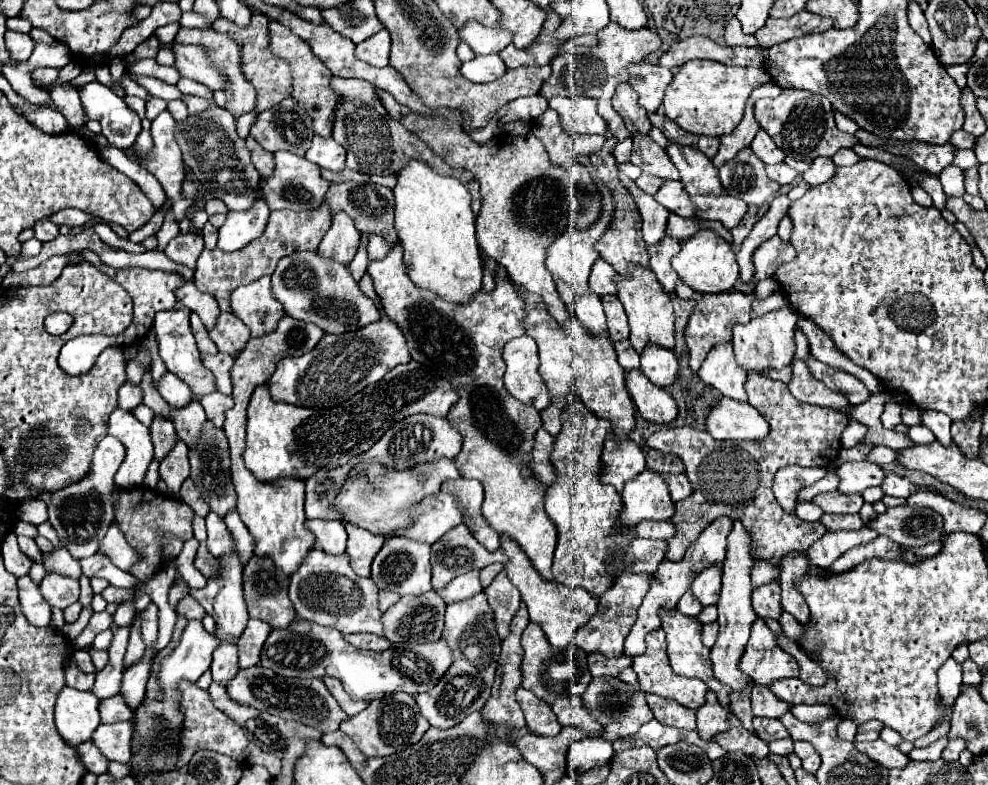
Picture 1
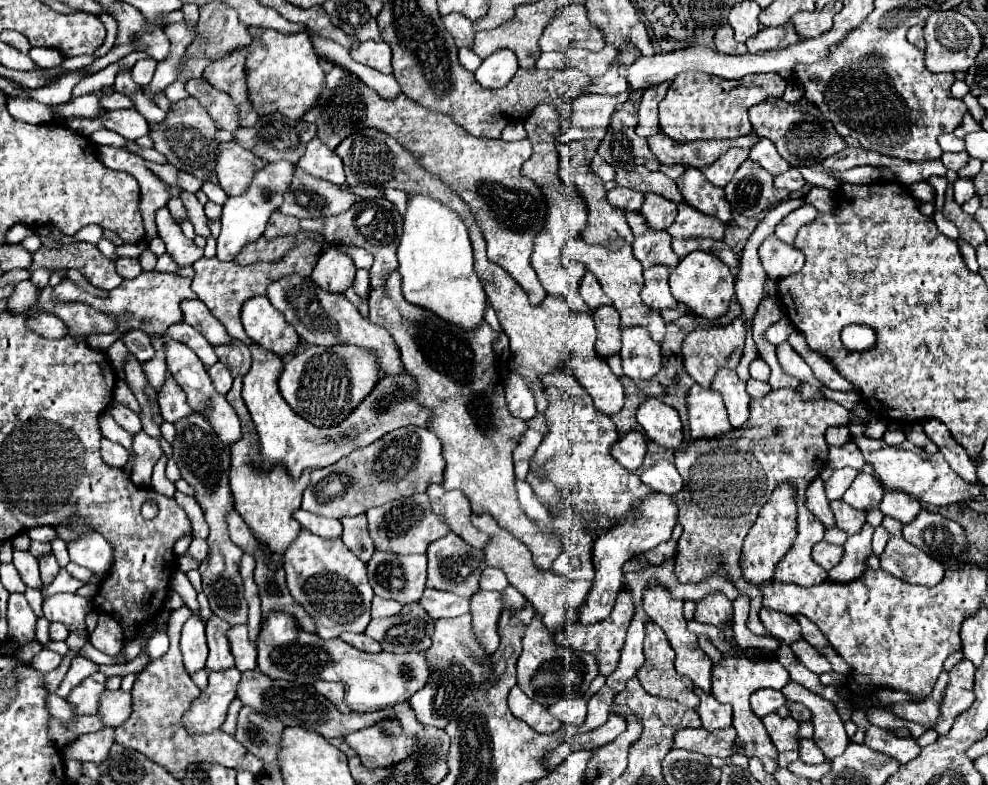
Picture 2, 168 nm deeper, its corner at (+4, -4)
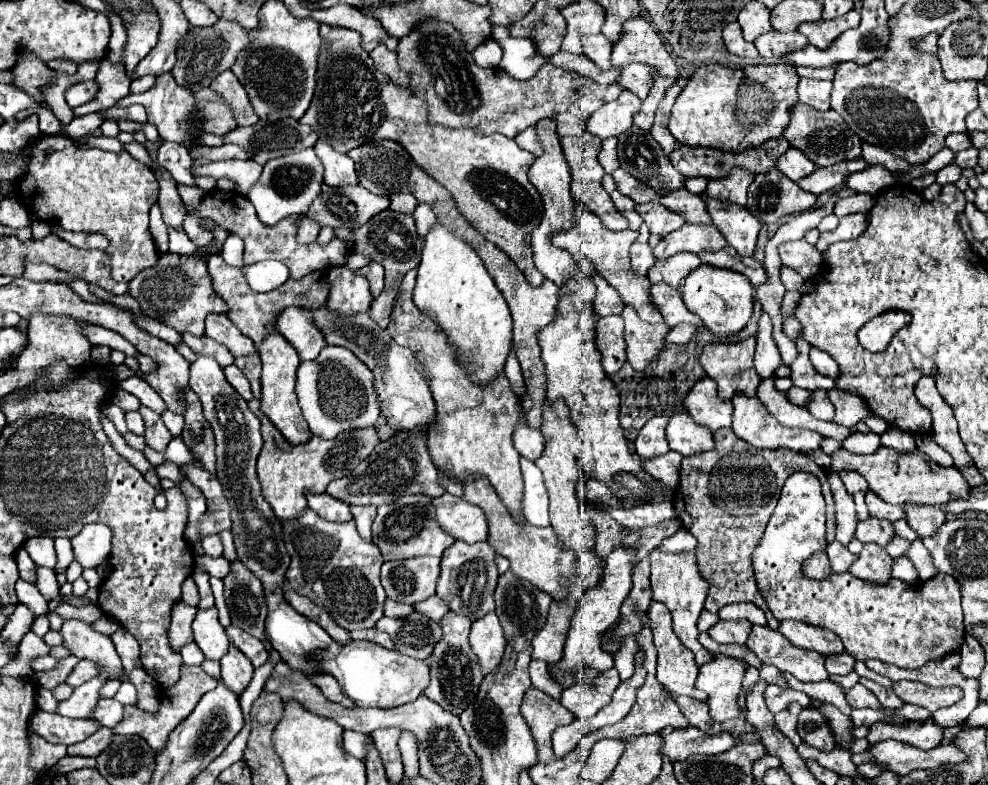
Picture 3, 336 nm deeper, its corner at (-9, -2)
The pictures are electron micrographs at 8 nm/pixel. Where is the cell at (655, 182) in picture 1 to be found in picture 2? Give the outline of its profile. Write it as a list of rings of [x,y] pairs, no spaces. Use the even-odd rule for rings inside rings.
[[[613,188],[607,192],[607,200],[611,206],[617,206],[617,208],[639,210],[645,200],[645,192],[631,190],[631,188]]]

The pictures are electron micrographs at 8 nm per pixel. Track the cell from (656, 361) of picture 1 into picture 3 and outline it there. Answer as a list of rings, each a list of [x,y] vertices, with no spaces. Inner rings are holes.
[[[624,304],[622,310],[624,320],[624,338],[626,338],[626,352],[628,362],[634,366],[634,370],[646,370],[652,360],[658,358],[658,352],[664,348],[664,338],[670,332],[666,324],[646,324],[638,318],[636,310],[628,304]]]

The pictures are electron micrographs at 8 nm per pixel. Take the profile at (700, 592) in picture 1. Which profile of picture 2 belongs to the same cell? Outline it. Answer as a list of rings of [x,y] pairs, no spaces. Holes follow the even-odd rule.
[[[713,592],[713,594],[697,600],[695,604],[697,604],[695,620],[709,622],[715,626],[721,626],[721,622],[725,622],[725,618],[729,618],[729,614],[733,612],[729,598],[725,598],[725,594],[721,594],[721,592]]]

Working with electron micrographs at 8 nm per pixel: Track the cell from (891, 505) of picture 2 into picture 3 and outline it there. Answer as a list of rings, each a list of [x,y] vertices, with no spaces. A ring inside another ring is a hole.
[[[904,506],[904,512],[906,512],[906,522],[908,526],[920,536],[920,538],[926,538],[926,536],[934,536],[938,532],[938,528],[948,520],[946,514],[942,512],[942,508],[910,508]]]

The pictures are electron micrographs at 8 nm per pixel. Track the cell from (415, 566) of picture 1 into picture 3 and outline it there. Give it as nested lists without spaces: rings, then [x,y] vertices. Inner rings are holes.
[[[434,556],[392,560],[382,566],[382,586],[390,600],[416,604],[434,594],[438,574],[440,558]]]

